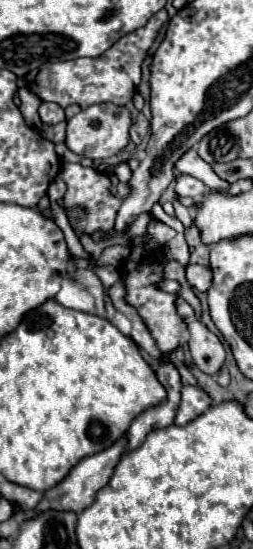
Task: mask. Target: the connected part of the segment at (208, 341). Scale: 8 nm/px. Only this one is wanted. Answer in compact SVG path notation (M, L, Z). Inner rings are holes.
M182 297L176 301L176 305L178 305L178 313L188 323L188 331L190 331L188 347L190 347L194 365L208 375L216 375L220 367L224 365L224 357L226 357L220 339L214 333L210 333L206 325L194 317L192 307Z

